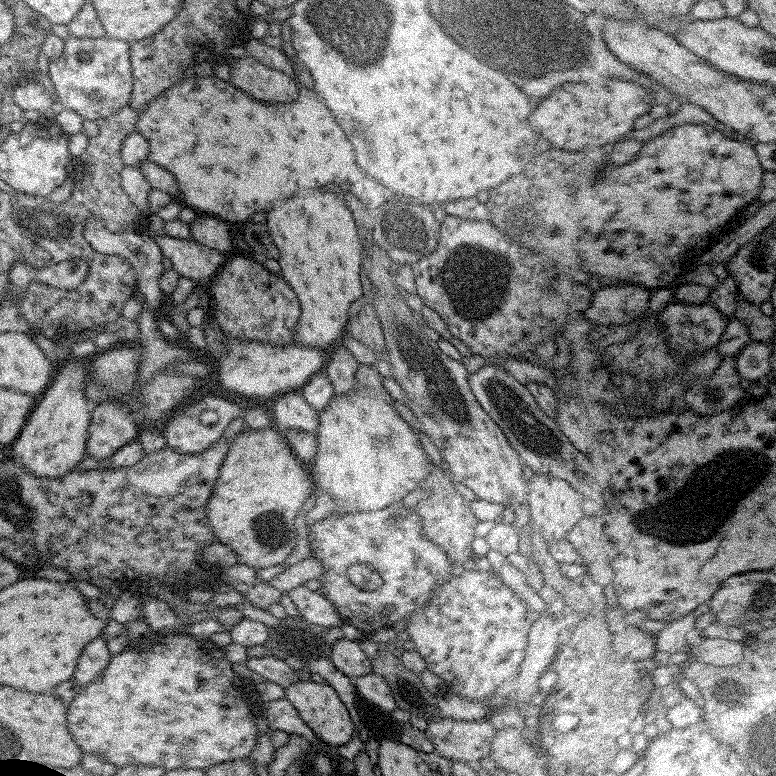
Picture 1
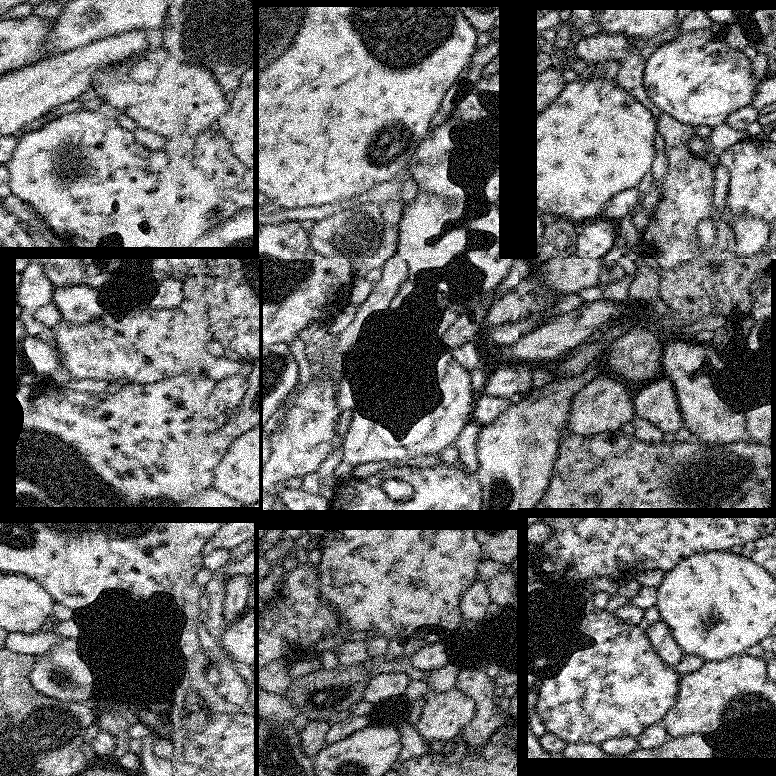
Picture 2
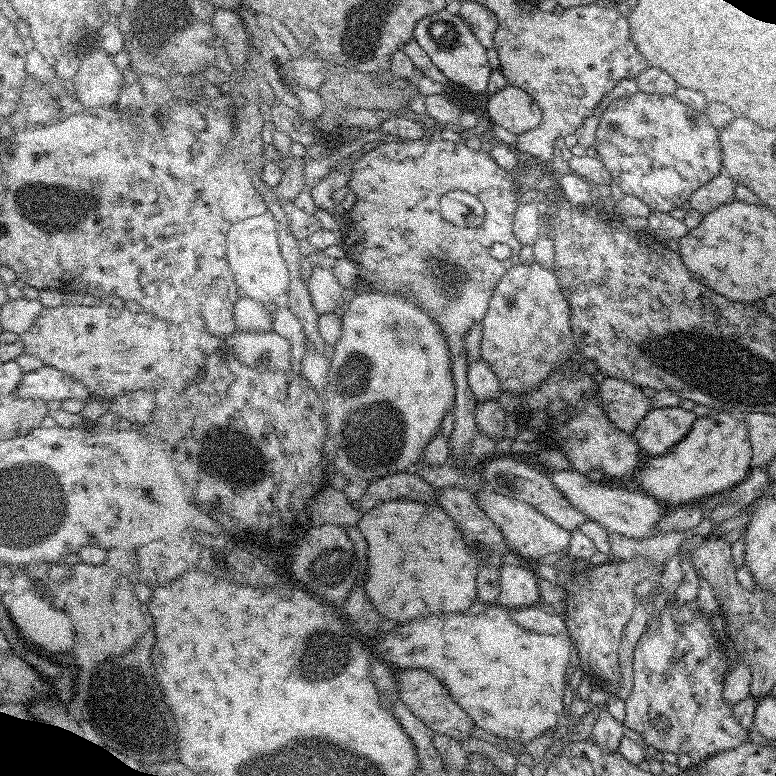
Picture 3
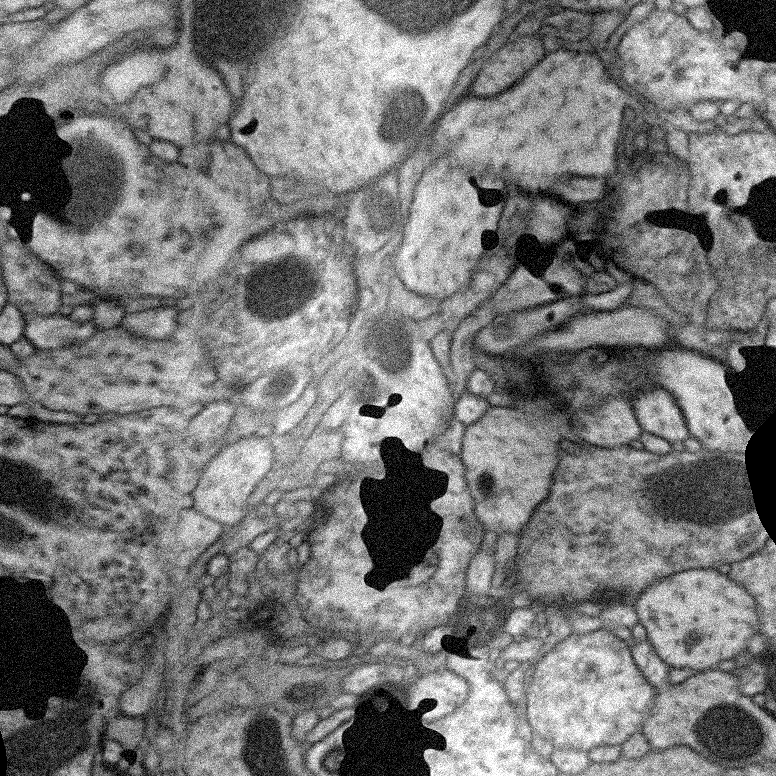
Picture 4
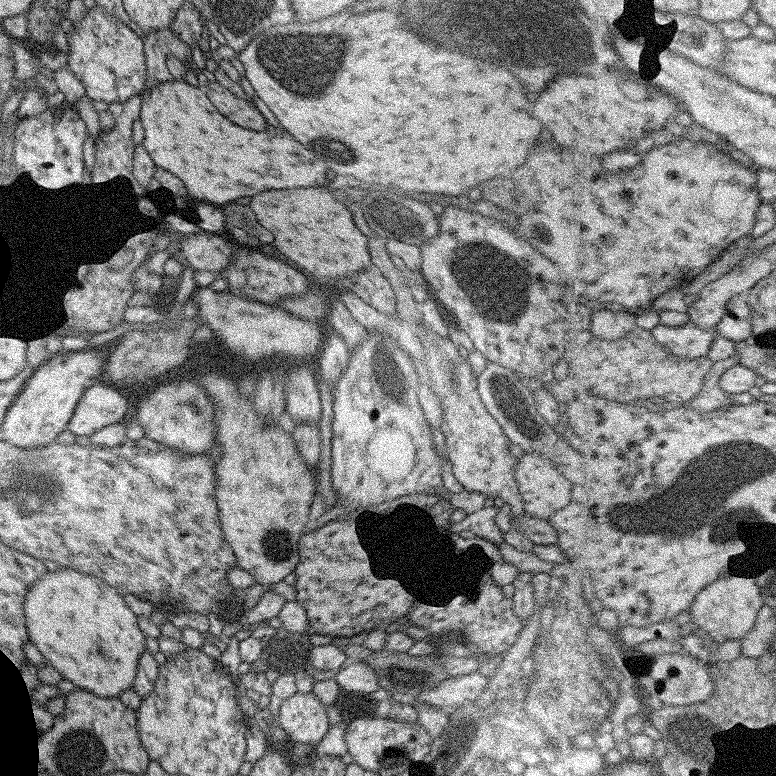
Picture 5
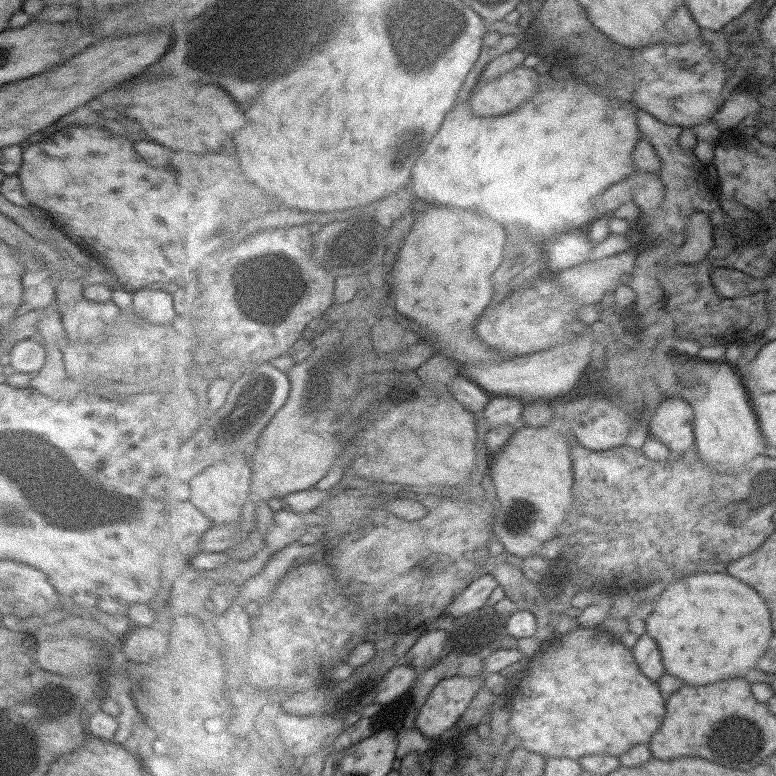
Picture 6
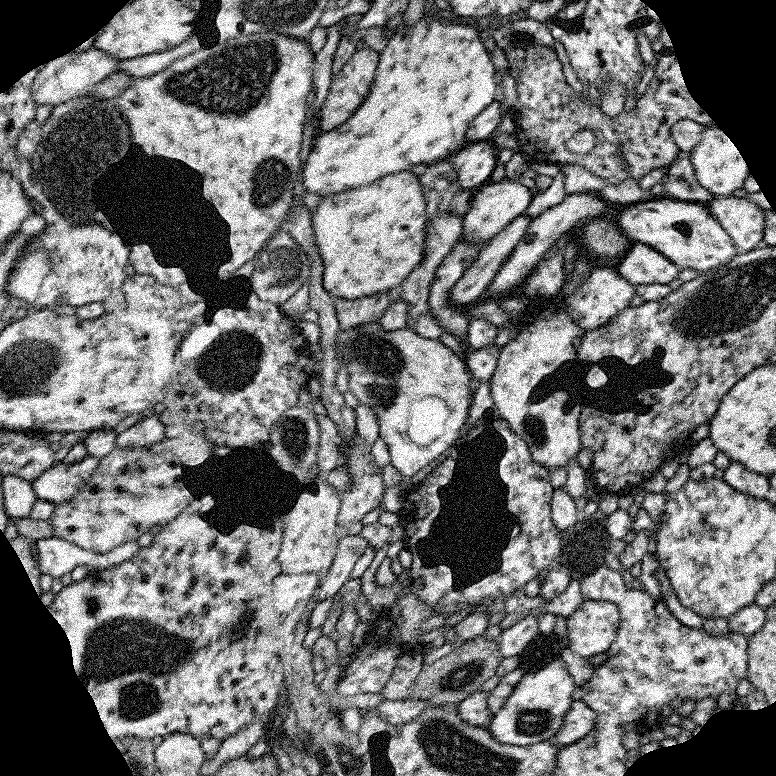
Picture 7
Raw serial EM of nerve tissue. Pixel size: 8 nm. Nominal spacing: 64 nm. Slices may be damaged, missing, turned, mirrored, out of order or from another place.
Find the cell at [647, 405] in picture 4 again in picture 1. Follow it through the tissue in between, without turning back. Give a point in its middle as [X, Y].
[111, 428]

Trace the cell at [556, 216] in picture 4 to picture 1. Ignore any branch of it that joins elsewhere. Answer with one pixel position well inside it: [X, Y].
[211, 232]

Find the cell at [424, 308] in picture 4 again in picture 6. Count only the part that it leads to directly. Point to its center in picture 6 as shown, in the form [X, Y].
[387, 336]

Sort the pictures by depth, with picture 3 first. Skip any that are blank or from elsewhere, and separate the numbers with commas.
3, 4, 7, 2, 5, 6, 1

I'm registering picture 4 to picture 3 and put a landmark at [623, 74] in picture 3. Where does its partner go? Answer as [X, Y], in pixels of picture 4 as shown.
[536, 756]

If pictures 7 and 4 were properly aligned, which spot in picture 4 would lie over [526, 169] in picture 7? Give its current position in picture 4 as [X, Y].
[597, 260]

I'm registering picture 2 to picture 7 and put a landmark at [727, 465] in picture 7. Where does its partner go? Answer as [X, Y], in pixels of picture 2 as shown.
[656, 623]

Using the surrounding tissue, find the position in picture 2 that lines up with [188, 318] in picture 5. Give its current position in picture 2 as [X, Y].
[604, 327]

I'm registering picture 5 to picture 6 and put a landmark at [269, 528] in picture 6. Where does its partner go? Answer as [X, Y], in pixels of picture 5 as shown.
[499, 523]

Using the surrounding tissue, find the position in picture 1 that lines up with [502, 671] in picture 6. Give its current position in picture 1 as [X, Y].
[264, 678]

